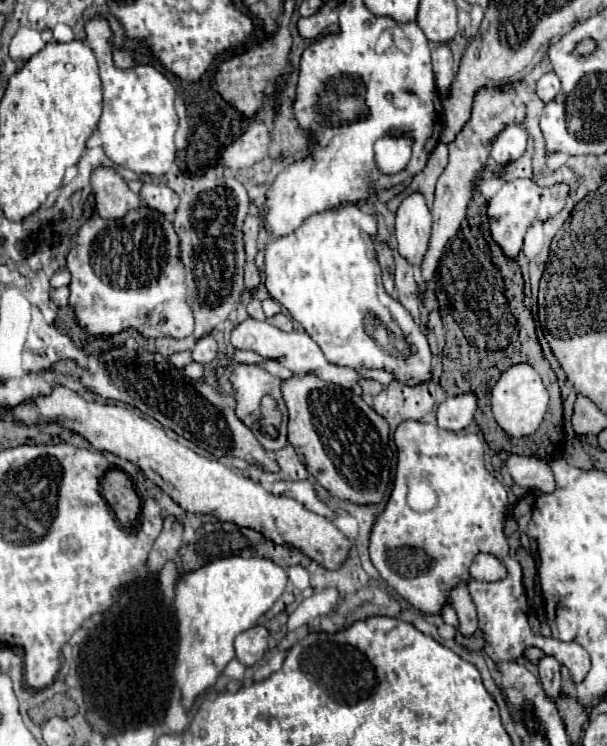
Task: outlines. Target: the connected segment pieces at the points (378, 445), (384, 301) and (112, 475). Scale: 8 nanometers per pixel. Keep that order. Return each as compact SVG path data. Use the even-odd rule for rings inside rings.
M313 372L283 380L281 392L289 410L289 442L301 456L309 474L313 474L331 496L355 504L381 502L395 466L385 418L351 390L325 382Z
M367 202L341 204L321 214L311 214L295 232L273 240L265 248L265 288L319 344L331 364L349 368L385 368L397 378L405 378L407 374L413 376L413 384L427 382L431 378L431 350L427 338L399 300L385 292L375 242L377 216L367 208ZM377 326L383 326L389 340L375 336Z
M117 468L109 470L103 476L103 494L123 526L131 526L137 522L141 500L125 472Z

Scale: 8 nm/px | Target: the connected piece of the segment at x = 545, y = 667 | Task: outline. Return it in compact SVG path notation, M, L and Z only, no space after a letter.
M543 656L537 662L539 668L539 680L547 692L549 698L557 698L561 694L561 676L559 676L559 662L553 656Z

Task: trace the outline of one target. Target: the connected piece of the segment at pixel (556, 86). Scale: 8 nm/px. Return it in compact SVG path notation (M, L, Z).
M555 72L543 74L543 78L537 82L537 94L539 94L539 98L541 98L545 104L551 102L559 92L561 92L561 82L559 82L559 78L555 76Z

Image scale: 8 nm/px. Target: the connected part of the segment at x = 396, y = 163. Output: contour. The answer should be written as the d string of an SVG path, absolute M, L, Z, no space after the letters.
M385 134L375 144L375 162L383 174L395 174L403 170L411 158L413 138L401 138L401 134Z

